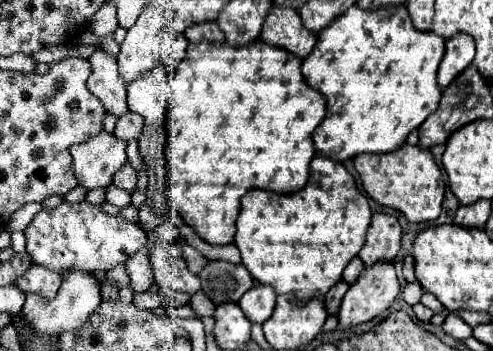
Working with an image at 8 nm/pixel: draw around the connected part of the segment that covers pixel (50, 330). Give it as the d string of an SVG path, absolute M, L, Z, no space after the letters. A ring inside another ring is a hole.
M69 269L65 273L65 281L57 293L57 297L47 299L37 293L29 293L27 301L23 305L25 319L43 335L59 335L61 331L73 331L79 329L99 307L101 303L101 283L93 273L85 273L79 269Z

